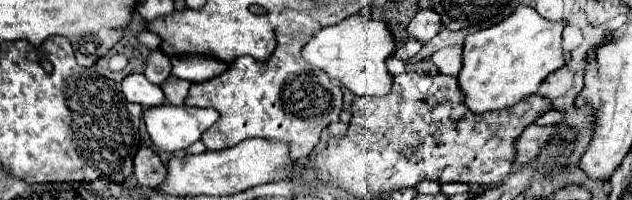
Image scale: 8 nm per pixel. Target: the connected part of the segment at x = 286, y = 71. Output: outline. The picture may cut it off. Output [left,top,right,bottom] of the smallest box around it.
[185,17,343,161]

